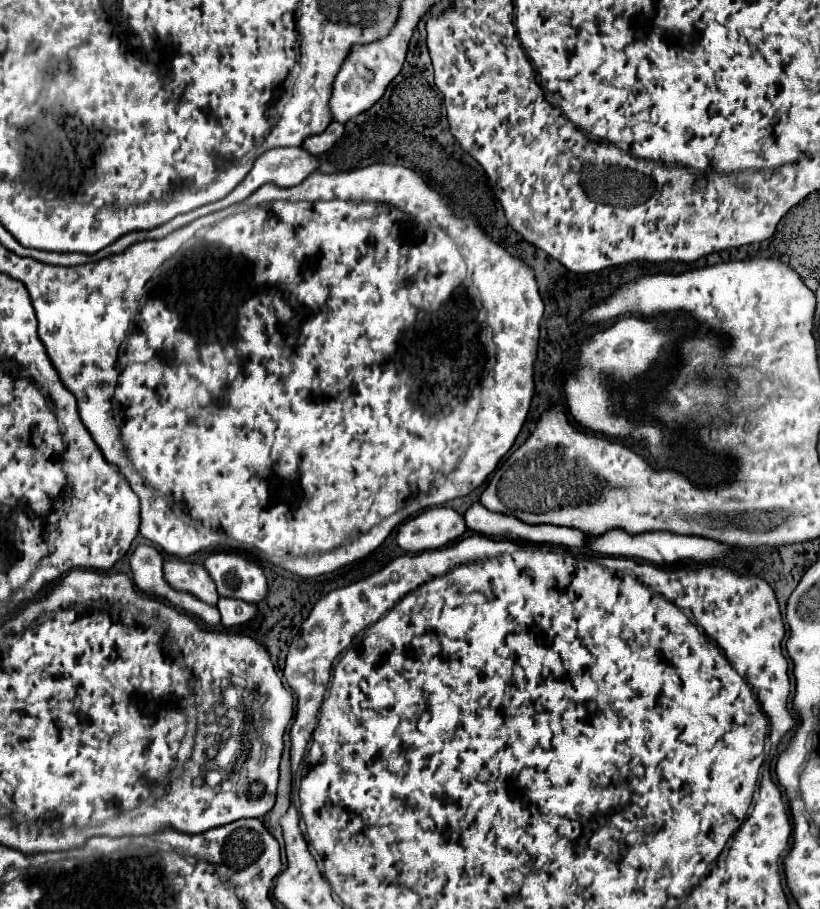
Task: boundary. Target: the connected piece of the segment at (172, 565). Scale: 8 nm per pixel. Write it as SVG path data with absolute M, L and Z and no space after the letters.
M166 560L164 578L174 590L188 592L210 606L216 606L216 602L218 602L218 592L214 588L208 572L200 564L192 564L192 562L184 562L184 560Z

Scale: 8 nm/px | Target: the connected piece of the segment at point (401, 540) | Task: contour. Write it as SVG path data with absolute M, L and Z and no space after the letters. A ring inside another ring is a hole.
M434 506L420 512L416 518L406 520L396 536L398 546L404 552L422 552L422 550L438 550L452 542L456 542L466 532L464 518L448 508Z

